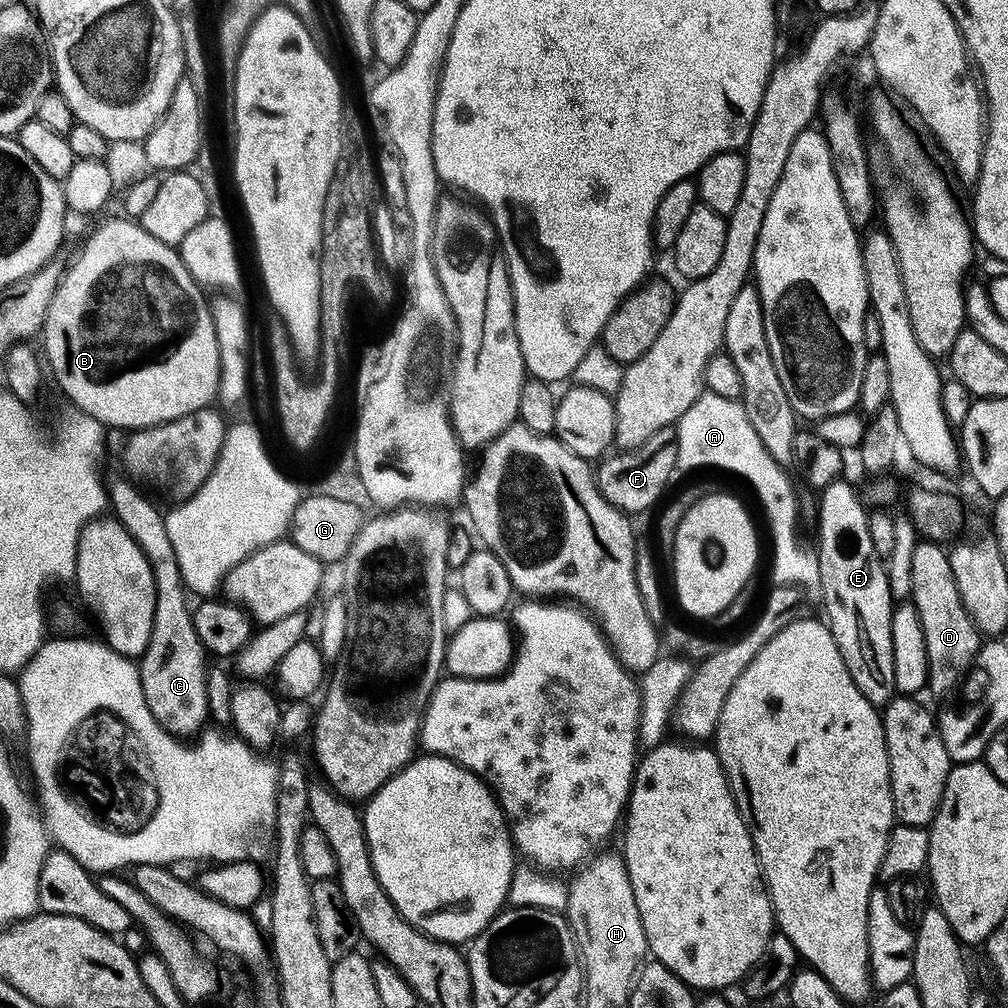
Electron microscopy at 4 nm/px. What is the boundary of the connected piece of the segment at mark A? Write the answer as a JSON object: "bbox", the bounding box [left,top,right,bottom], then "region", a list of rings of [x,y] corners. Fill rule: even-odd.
{"bbox":[675,391,823,605],"region":[[[704,391],[694,405],[675,425],[678,442],[677,467],[684,470],[712,466],[732,472],[744,478],[757,492],[772,528],[774,558],[772,560],[772,582],[795,584],[804,593],[805,601],[811,605],[823,605],[821,566],[815,549],[806,550],[798,534],[798,498],[785,472],[785,467],[777,463],[758,434],[751,426],[746,410],[740,400],[719,397]]]}

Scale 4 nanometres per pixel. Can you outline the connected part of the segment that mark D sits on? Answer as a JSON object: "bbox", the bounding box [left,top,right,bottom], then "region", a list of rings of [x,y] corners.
{"bbox":[910,538,982,696],"region":[[[931,538],[921,539],[914,546],[914,559],[910,566],[914,566],[914,582],[910,602],[918,610],[918,618],[922,622],[922,634],[926,634],[926,662],[928,663],[929,693],[936,696],[948,696],[952,691],[963,685],[967,675],[972,671],[976,656],[980,653],[982,633],[976,623],[970,618],[962,598],[958,594],[958,586],[954,582],[954,570],[950,570],[948,552],[940,549],[941,545]]]}

